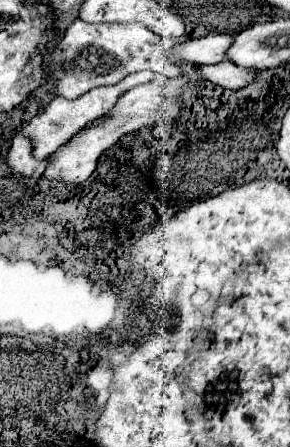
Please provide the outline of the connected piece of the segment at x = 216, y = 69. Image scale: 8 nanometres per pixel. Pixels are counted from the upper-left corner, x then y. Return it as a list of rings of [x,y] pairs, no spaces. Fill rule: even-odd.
[[[223,60],[213,66],[195,66],[193,70],[197,72],[199,82],[213,82],[217,86],[233,88],[233,90],[243,88],[257,78],[257,70],[245,72],[245,68],[233,68],[229,60]]]

